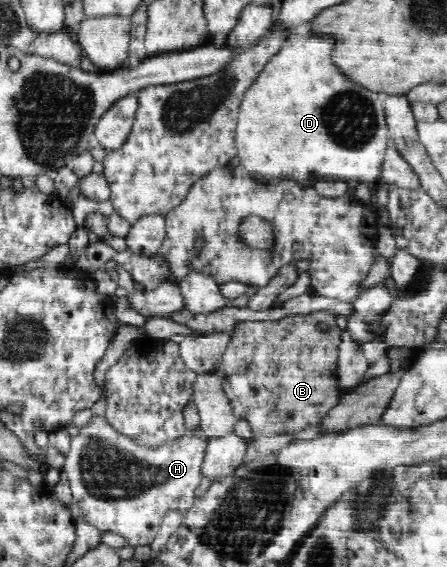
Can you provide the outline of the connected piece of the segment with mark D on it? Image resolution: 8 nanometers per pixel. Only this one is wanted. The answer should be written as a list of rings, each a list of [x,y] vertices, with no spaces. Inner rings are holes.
[[[306,27],[297,32],[289,32],[278,48],[278,52],[268,59],[263,66],[262,72],[254,79],[251,87],[245,92],[239,110],[238,122],[238,157],[241,164],[249,167],[250,170],[257,172],[262,179],[294,179],[313,187],[316,181],[324,180],[326,177],[336,177],[336,180],[347,183],[349,179],[354,179],[358,183],[376,184],[381,179],[386,163],[386,155],[391,147],[389,129],[385,122],[384,100],[387,96],[385,92],[372,92],[358,82],[350,80],[340,66],[336,66],[332,54],[336,48],[336,38],[334,34],[316,34],[312,28]]]

